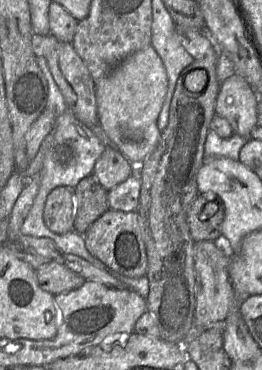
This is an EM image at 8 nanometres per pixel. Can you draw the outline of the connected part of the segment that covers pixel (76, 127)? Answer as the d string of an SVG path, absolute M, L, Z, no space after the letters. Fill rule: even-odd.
M36 56L36 61L48 84L48 98L44 110L53 111L57 117L52 130L45 137L39 148L44 156L40 170L40 185L34 203L21 225L21 234L53 240L62 251L76 255L107 272L119 280L127 289L145 298L149 293L149 282L146 275L139 278L130 278L111 270L87 250L83 234L74 230L63 234L54 233L44 223L43 211L48 194L59 186L73 189L81 179L91 175L95 162L105 149L106 142L94 128L84 125L70 110L67 110L67 105L48 67L46 57Z

